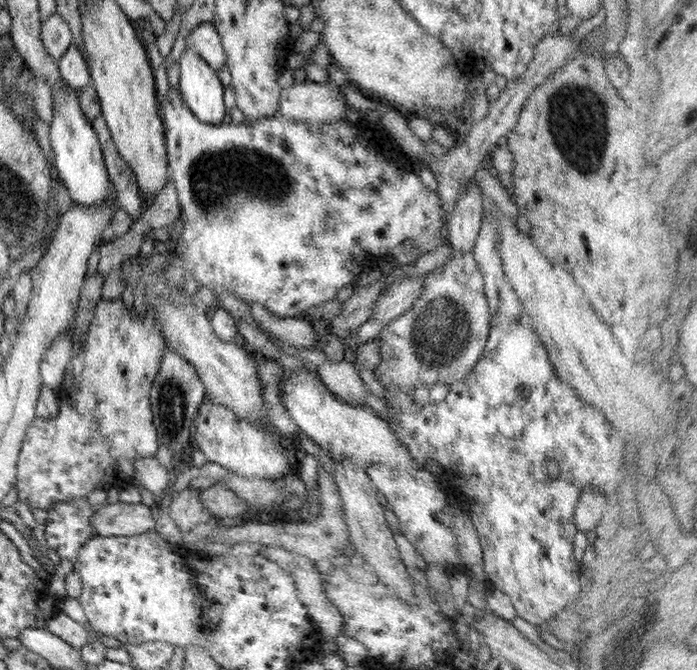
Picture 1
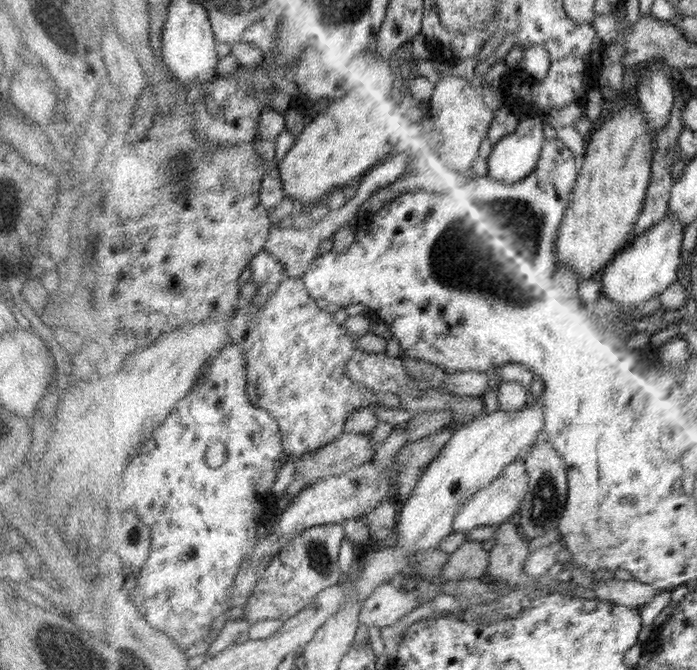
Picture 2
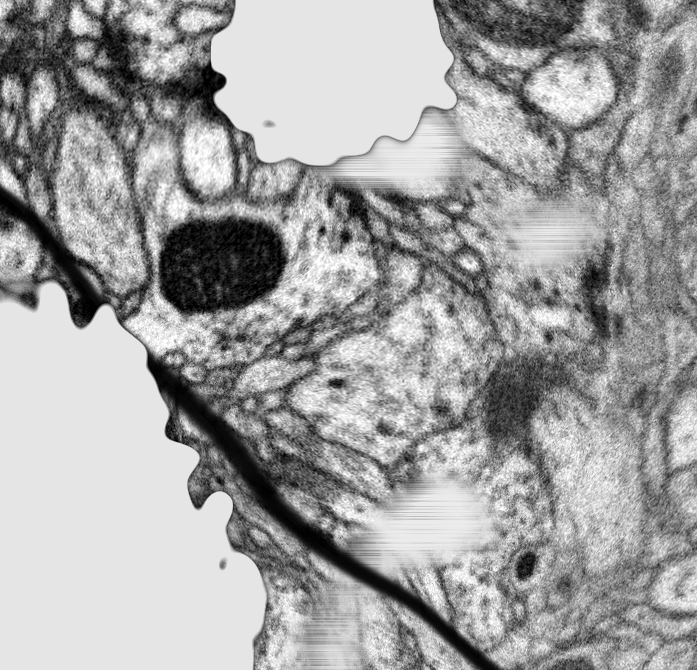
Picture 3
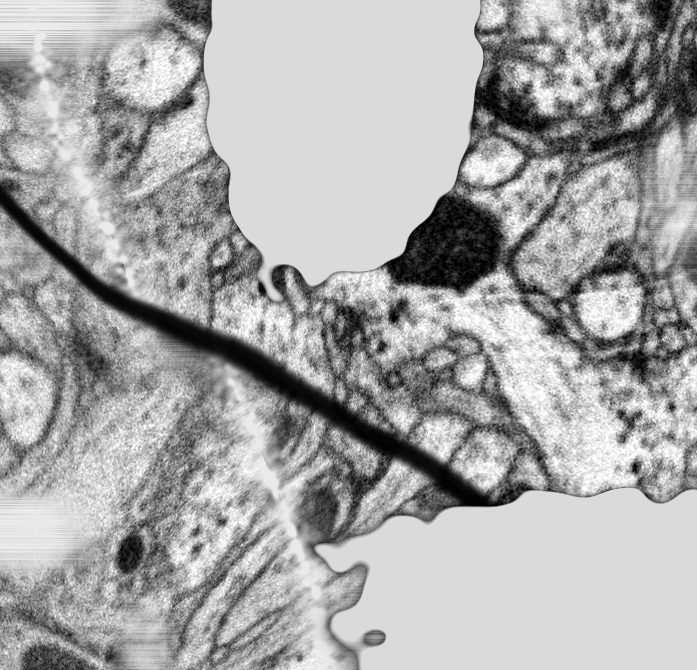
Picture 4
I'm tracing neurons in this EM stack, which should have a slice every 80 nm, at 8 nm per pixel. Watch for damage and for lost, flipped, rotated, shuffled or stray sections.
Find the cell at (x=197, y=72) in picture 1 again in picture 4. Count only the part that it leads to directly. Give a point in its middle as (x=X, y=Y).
(x=495, y=160)

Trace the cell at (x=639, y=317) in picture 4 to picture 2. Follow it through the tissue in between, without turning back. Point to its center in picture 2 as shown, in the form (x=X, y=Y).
(x=646, y=271)

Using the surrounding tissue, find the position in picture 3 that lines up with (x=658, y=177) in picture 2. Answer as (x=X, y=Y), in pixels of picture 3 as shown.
(x=39, y=173)

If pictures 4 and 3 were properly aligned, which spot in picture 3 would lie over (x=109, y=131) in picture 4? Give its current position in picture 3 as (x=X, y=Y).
(x=606, y=164)

